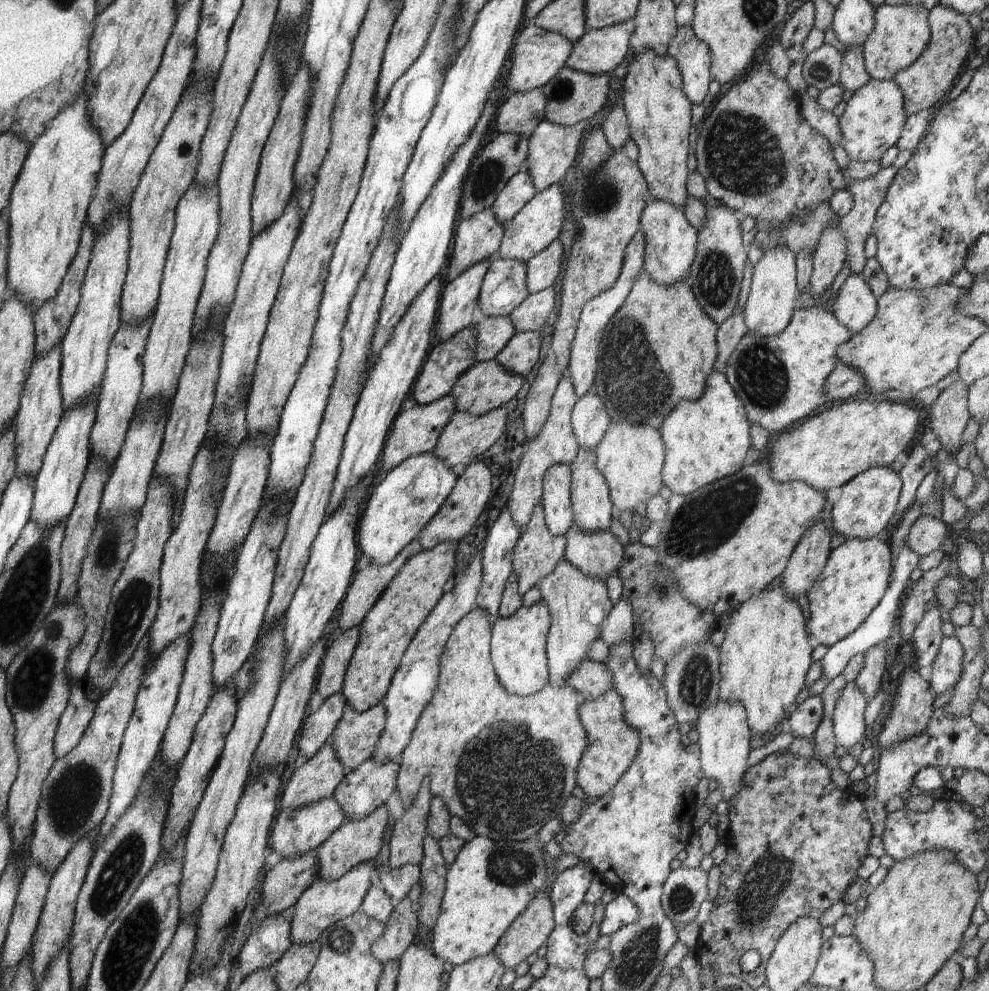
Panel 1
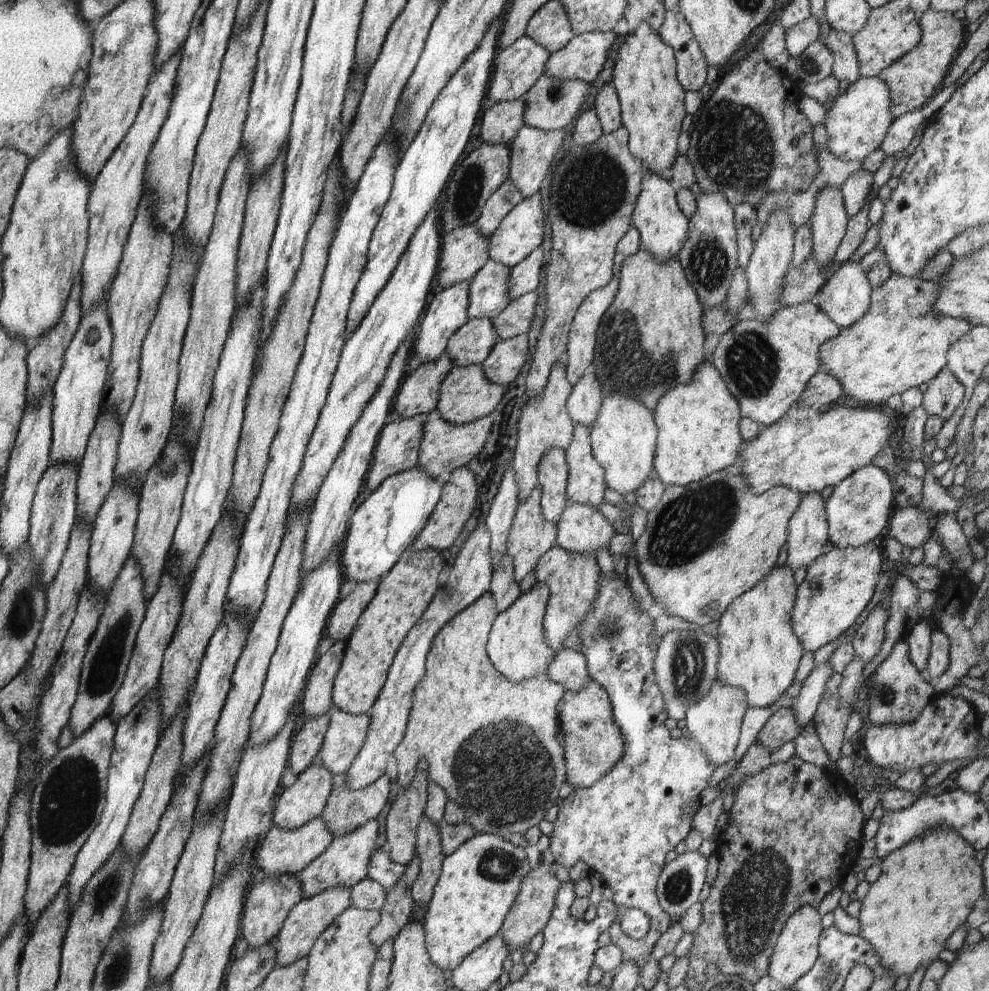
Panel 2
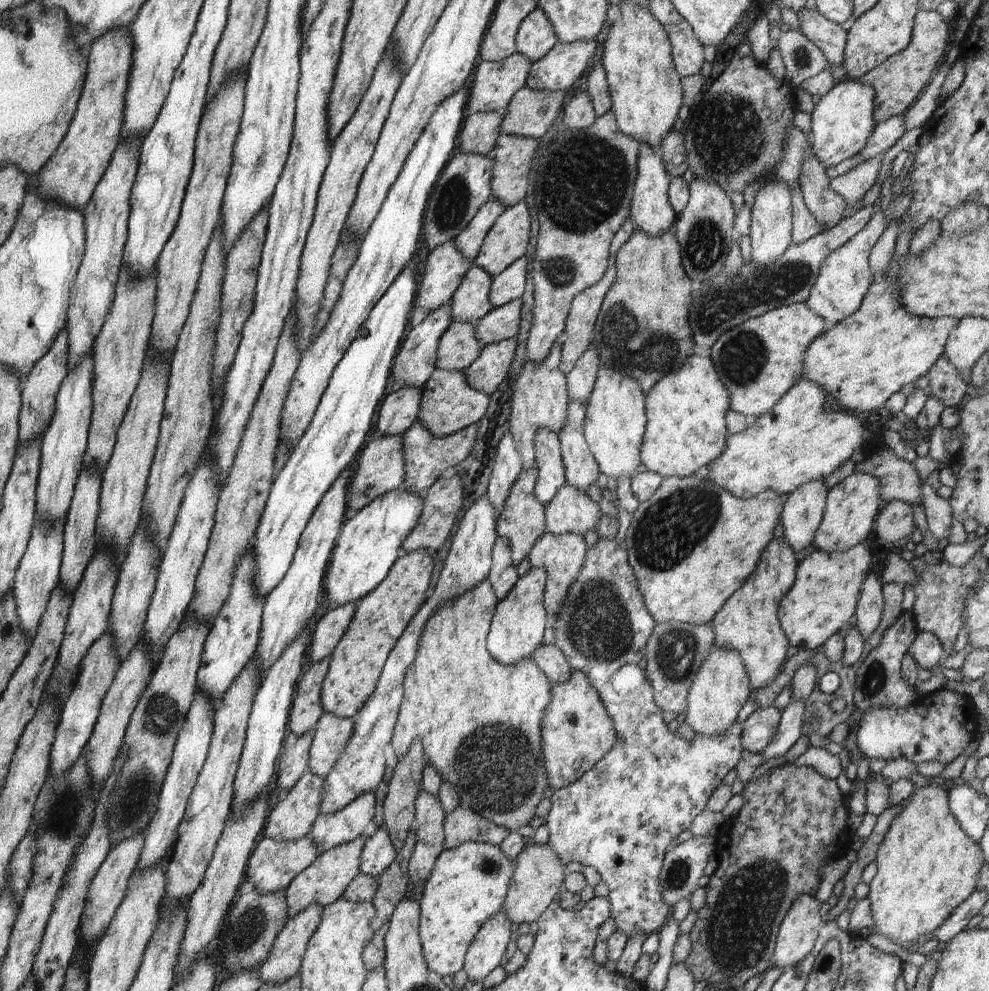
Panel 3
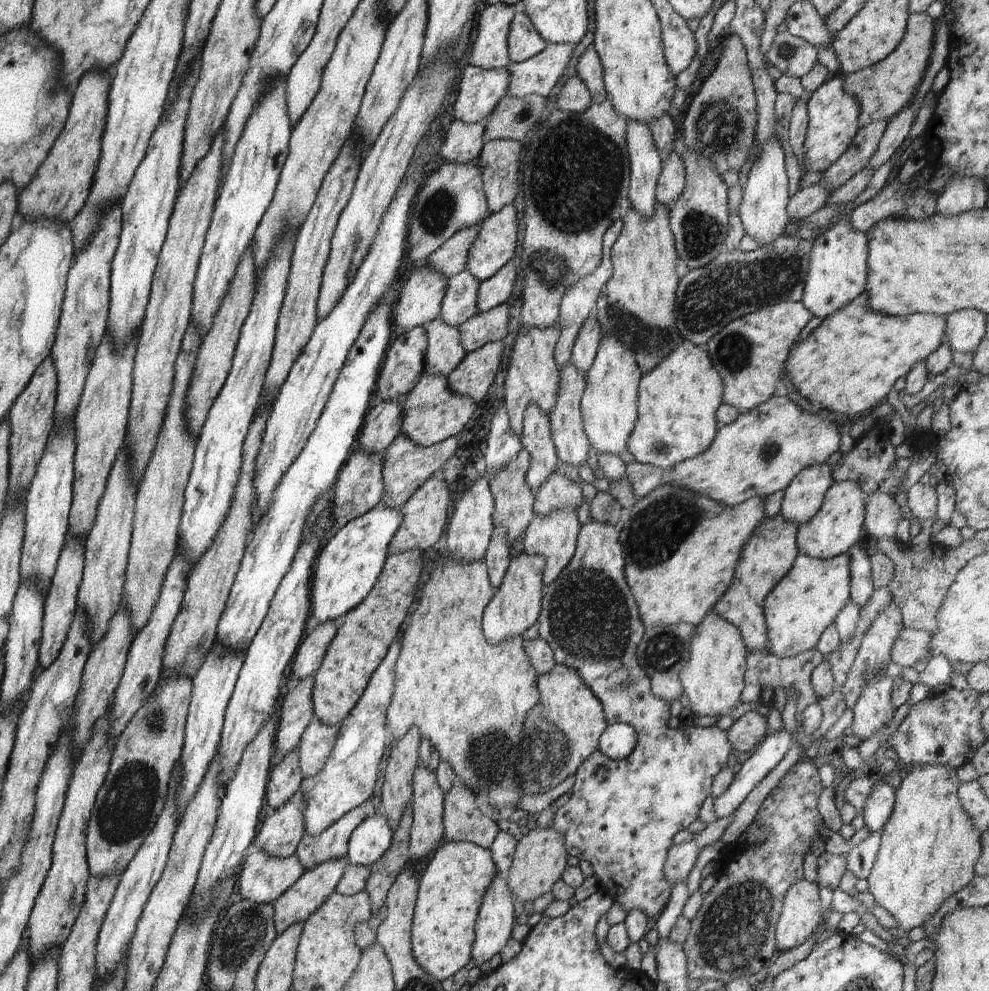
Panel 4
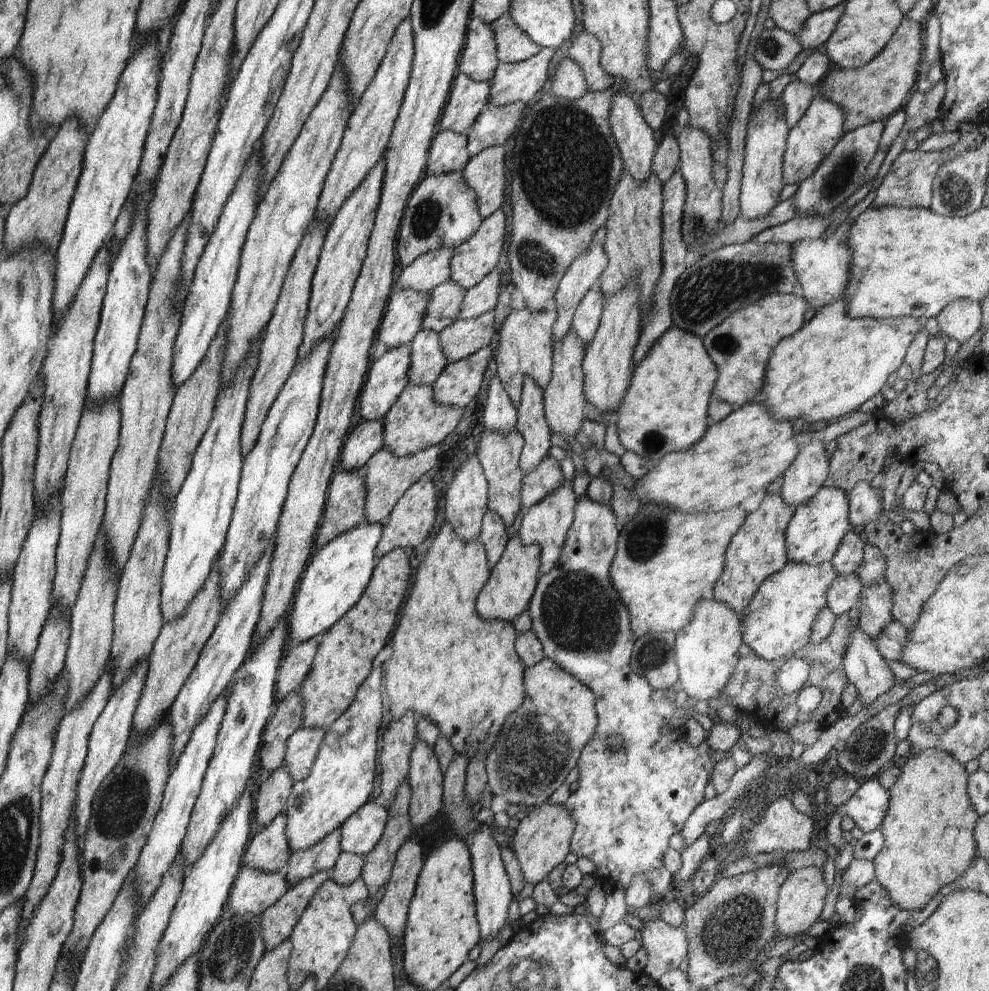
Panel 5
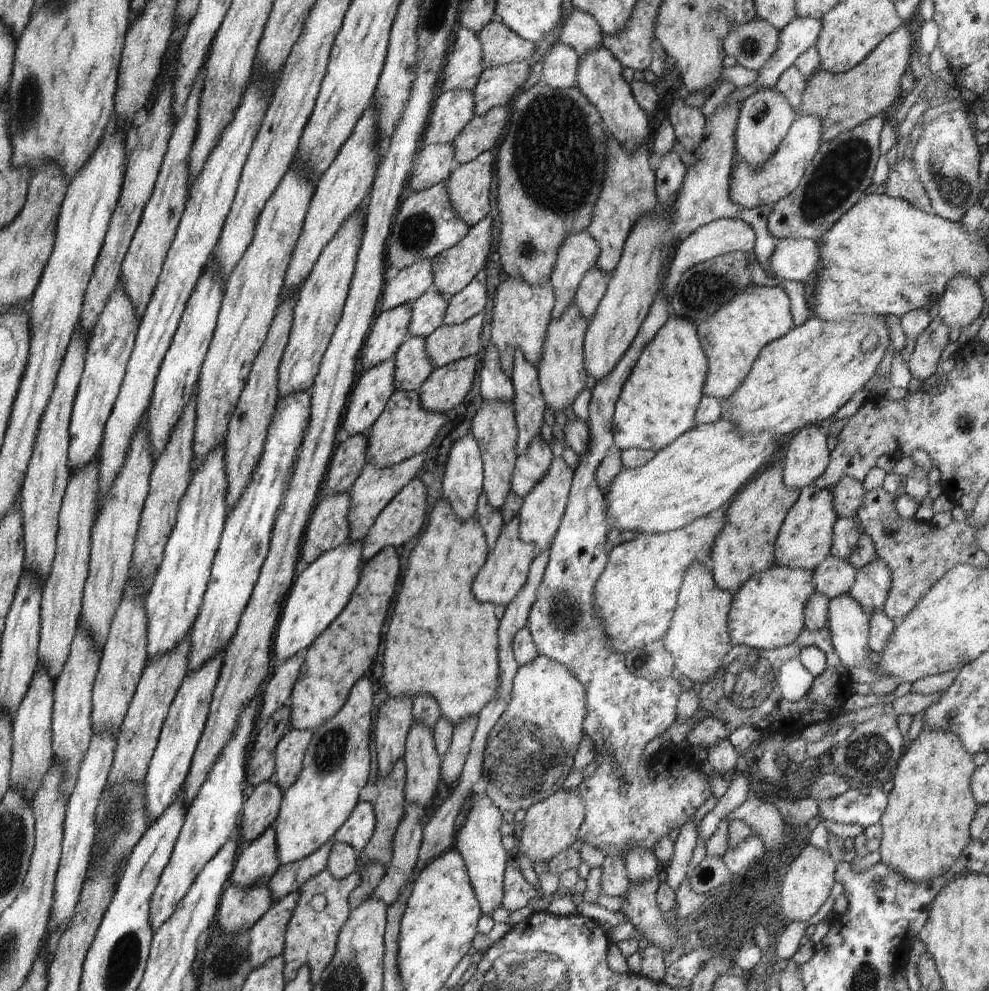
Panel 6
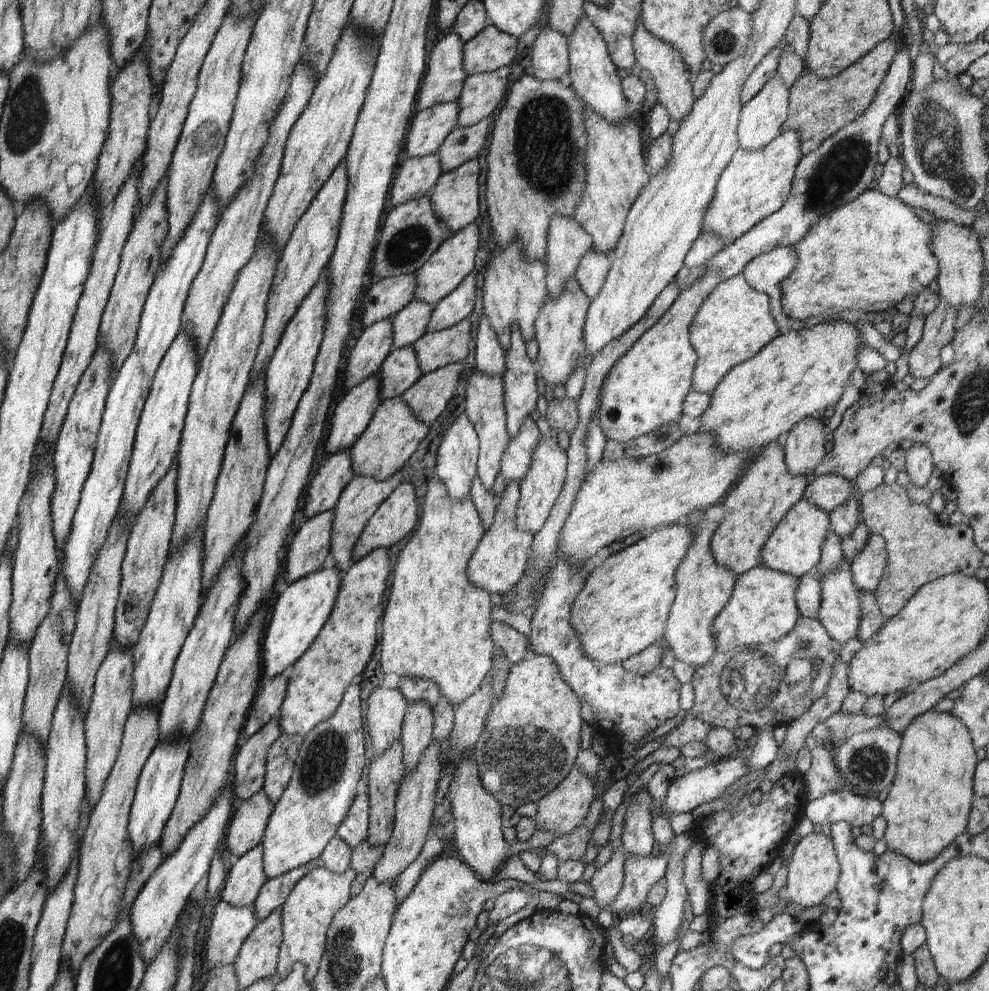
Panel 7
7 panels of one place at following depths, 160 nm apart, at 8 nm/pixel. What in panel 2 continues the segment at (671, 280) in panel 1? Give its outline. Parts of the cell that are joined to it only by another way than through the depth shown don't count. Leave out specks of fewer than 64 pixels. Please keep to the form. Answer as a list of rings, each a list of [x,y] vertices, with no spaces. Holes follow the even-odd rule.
[[[647,171],[641,182],[641,191],[632,213],[632,222],[639,232],[640,246],[651,252],[657,261],[678,259],[684,241],[687,239],[689,220],[678,206],[674,189],[669,179]]]

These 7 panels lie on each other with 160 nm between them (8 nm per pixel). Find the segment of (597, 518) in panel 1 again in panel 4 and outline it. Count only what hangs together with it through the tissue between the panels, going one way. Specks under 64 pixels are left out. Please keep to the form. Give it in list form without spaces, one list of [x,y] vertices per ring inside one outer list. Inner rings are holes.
[[[568,362],[560,372],[560,384],[558,384],[558,402],[550,416],[552,441],[554,442],[558,459],[572,465],[578,470],[582,464],[586,464],[590,450],[588,440],[583,430],[581,398],[584,394],[586,378],[574,368],[572,362]]]

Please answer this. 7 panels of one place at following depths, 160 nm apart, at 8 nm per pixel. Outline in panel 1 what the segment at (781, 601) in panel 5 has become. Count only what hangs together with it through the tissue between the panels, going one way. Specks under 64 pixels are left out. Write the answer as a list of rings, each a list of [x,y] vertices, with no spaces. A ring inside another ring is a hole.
[[[883,536],[846,540],[831,549],[820,578],[807,592],[810,617],[805,622],[806,632],[826,648],[852,634],[884,596],[892,566],[891,546]]]

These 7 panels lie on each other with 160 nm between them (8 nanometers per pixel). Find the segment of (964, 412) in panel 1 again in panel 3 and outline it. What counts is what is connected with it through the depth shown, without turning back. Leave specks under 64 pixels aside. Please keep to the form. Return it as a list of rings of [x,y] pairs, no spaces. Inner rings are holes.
[[[945,355],[940,356],[928,372],[930,396],[942,402],[944,408],[958,407],[966,394],[967,384]]]

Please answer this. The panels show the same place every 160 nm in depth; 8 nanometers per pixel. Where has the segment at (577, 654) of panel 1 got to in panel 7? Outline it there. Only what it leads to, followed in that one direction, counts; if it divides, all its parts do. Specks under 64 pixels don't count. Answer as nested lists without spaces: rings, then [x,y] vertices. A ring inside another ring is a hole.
[[[555,437],[540,438],[537,447],[532,453],[531,467],[519,482],[520,500],[516,511],[516,526],[521,531],[530,531],[536,534],[545,523],[554,506],[559,492],[562,490],[567,475],[567,454],[557,445]]]

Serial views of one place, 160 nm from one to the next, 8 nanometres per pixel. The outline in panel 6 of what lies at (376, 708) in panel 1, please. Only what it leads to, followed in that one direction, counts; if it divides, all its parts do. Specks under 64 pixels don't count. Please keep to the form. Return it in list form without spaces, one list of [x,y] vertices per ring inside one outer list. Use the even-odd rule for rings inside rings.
[[[292,728],[275,748],[274,784],[283,791],[296,782],[303,767],[303,758],[310,744],[313,731]]]

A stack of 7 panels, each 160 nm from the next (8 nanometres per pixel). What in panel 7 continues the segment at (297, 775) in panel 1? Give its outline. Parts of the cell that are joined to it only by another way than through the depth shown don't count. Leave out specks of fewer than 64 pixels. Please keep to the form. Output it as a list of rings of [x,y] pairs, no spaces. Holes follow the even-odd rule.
[[[255,846],[239,856],[225,878],[220,900],[236,907],[252,907],[260,888],[267,881],[263,867],[263,846]]]

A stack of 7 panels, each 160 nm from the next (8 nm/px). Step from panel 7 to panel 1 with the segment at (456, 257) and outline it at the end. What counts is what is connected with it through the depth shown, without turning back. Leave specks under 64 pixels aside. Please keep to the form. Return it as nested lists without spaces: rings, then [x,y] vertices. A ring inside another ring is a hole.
[[[557,184],[545,188],[542,192],[537,192],[536,196],[512,217],[512,220],[504,224],[505,233],[502,235],[497,256],[502,259],[528,262],[558,239],[565,212],[562,188]]]

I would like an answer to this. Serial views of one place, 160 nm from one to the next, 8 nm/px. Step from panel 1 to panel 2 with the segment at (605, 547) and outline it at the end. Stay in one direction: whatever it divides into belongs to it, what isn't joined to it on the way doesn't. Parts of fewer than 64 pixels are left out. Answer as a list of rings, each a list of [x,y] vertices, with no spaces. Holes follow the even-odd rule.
[[[570,500],[555,525],[558,545],[573,553],[594,556],[598,548],[609,548],[611,538],[619,531],[598,508]]]

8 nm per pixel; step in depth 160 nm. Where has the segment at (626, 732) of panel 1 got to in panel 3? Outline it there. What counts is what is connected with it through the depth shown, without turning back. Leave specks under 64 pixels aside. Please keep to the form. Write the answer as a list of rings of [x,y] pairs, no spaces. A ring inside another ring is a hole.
[[[574,669],[572,678],[564,683],[552,683],[552,702],[548,704],[542,717],[542,754],[544,754],[544,768],[550,787],[554,790],[562,789],[576,783],[588,770],[592,770],[602,758],[612,750],[617,741],[617,733],[613,721],[606,713],[604,704],[586,676]]]

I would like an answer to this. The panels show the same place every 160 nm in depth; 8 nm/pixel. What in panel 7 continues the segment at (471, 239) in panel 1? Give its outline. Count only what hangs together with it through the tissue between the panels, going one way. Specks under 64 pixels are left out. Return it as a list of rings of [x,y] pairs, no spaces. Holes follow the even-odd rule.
[[[392,319],[378,321],[362,331],[348,354],[345,376],[340,378],[347,390],[378,374],[384,359],[394,349],[392,339]]]

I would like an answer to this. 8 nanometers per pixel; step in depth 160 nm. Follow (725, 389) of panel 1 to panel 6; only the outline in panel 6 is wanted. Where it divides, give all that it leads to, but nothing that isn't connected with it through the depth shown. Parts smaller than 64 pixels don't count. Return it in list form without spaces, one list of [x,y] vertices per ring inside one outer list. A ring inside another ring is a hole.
[[[671,315],[644,347],[616,401],[613,412],[613,441],[623,451],[629,448],[658,452],[696,426],[696,407],[703,395],[708,359],[700,344],[695,324]]]

